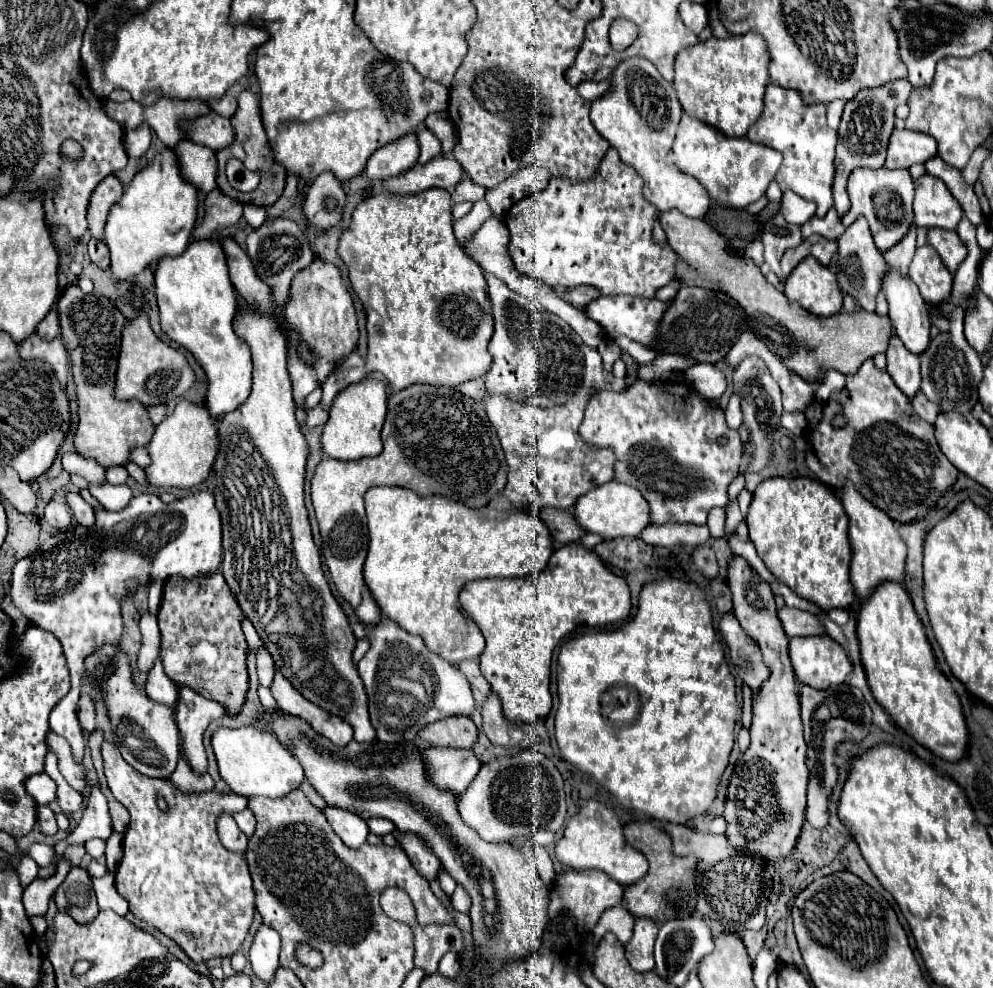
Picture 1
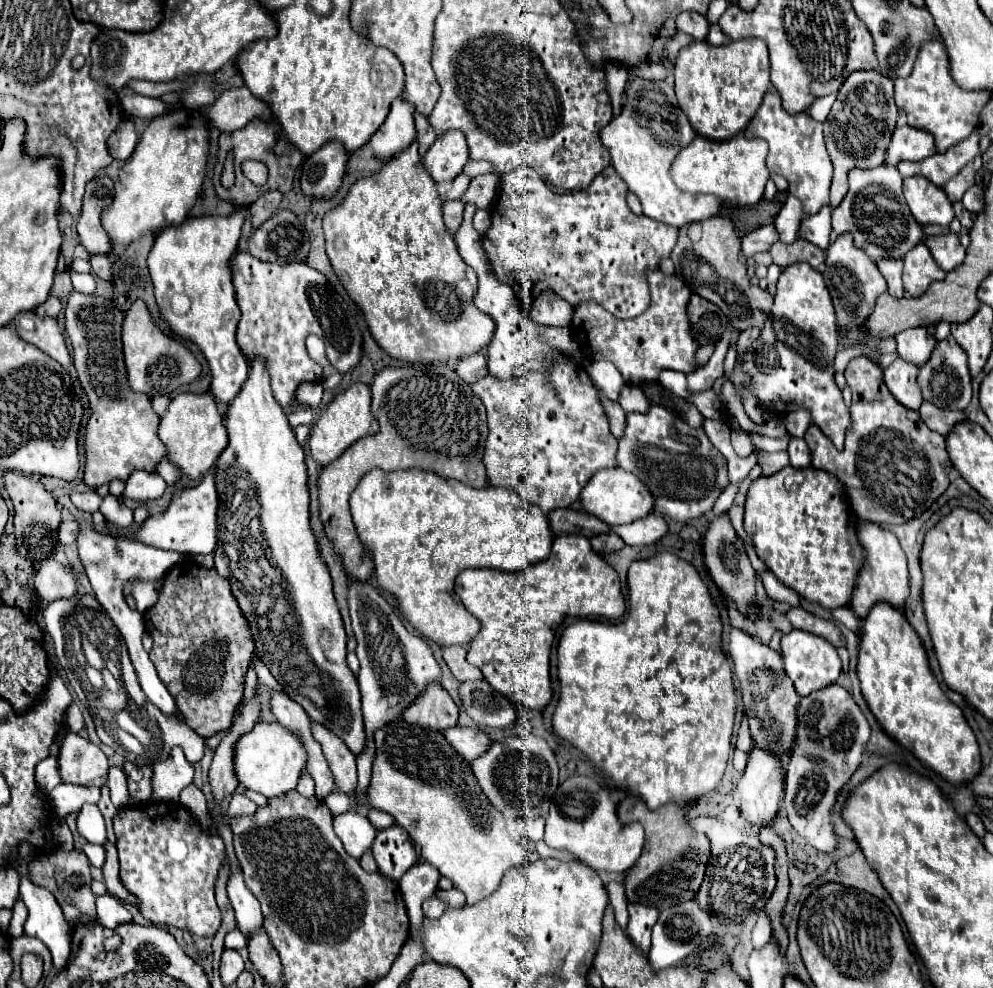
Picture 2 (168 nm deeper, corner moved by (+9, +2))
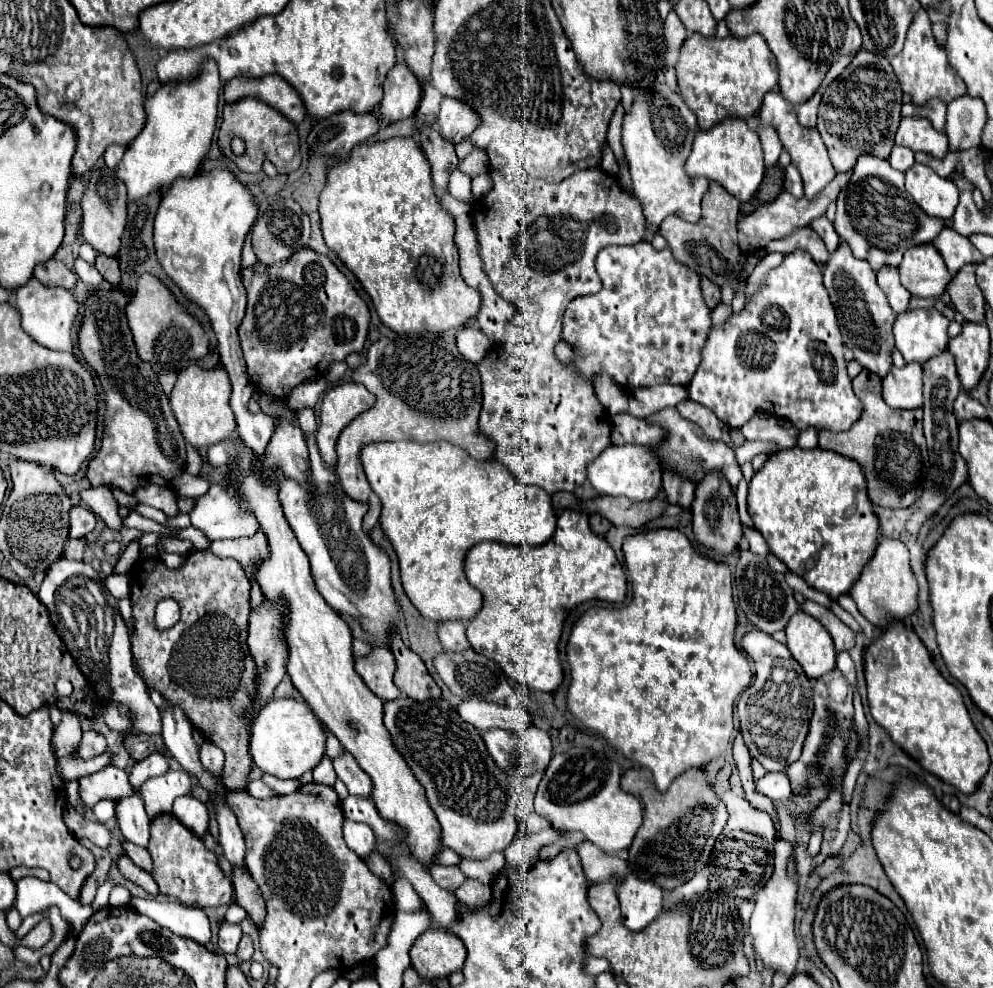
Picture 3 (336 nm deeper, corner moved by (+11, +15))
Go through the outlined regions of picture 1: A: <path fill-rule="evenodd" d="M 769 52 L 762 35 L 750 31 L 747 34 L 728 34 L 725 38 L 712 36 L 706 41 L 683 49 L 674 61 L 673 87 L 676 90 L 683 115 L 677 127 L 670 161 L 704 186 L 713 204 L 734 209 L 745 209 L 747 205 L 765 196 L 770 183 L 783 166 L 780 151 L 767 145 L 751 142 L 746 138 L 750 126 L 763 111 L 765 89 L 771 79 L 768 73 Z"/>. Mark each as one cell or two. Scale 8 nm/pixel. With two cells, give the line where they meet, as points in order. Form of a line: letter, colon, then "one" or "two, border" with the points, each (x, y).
A: two, border (683, 113), (686, 112), (695, 118), (699, 118), (731, 137), (744, 136)

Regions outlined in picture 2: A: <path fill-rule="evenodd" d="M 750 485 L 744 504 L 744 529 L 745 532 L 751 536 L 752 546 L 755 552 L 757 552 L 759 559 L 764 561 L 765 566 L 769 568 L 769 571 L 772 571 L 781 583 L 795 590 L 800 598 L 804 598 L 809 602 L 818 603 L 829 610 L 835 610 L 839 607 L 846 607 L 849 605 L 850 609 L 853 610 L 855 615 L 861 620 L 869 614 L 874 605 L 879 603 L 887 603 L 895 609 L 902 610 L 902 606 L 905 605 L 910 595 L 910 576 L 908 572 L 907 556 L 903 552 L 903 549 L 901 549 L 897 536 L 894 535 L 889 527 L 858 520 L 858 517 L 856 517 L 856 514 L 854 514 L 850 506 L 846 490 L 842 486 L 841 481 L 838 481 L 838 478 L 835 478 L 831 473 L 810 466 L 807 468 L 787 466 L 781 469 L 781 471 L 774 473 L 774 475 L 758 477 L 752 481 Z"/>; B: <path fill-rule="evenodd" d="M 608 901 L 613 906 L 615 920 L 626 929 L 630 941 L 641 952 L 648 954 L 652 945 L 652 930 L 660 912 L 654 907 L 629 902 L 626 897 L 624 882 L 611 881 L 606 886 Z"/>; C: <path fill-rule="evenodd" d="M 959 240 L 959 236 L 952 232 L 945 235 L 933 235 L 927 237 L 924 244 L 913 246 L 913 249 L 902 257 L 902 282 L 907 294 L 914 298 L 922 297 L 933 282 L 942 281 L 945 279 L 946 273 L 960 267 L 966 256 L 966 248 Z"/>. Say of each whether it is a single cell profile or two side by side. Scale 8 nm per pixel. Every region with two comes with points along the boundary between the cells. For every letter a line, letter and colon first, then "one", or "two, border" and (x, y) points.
A: two, border (859, 521), (856, 524), (856, 535), (865, 558), (855, 579), (849, 604)
B: two, border (630, 902), (627, 905), (626, 928)
C: two, border (924, 243), (936, 264), (945, 273)

